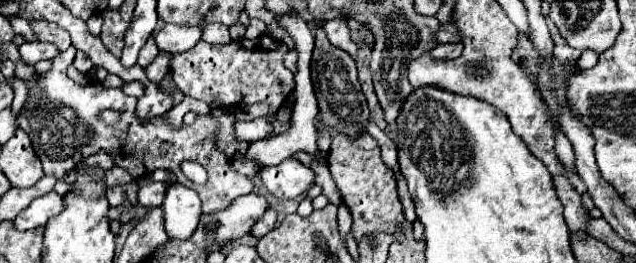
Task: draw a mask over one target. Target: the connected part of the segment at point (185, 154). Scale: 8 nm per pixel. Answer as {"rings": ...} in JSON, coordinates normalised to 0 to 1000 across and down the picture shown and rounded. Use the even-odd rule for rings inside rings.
{"rings":[[[110,175],[104,198],[94,198],[82,228],[85,243],[75,274],[53,274],[53,312],[41,312],[44,373],[35,426],[28,433],[28,479],[47,517],[50,563],[66,608],[72,669],[101,669],[110,639],[119,639],[129,601],[138,601],[160,570],[176,593],[179,631],[192,639],[214,684],[239,662],[248,639],[270,646],[286,707],[311,730],[318,760],[318,806],[336,814],[349,791],[358,791],[371,753],[399,722],[396,677],[374,662],[365,639],[365,601],[358,601],[355,578],[340,555],[340,510],[346,471],[330,433],[311,441],[305,471],[289,471],[286,487],[274,487],[258,441],[220,456],[211,433],[217,373],[198,365],[192,335],[164,335],[157,312],[119,319],[116,304],[110,304],[104,289],[104,259],[113,243],[116,205],[119,190],[116,175]],[[164,418],[189,426],[189,456],[182,471],[160,464],[157,426]],[[289,601],[299,601],[324,639],[327,692],[321,707],[299,692],[286,662],[283,616]]]}

